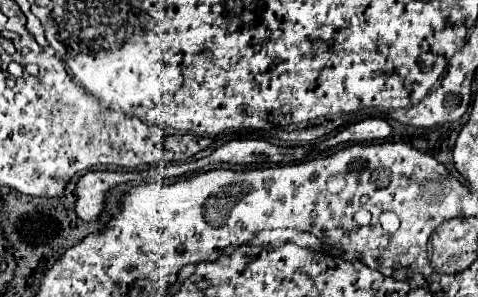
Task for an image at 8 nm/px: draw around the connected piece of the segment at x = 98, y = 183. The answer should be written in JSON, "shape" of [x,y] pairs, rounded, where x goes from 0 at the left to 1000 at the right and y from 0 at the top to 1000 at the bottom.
{"shape":[[[201,572],[184,579],[167,599],[163,613],[163,680],[159,680],[159,714],[172,741],[188,747],[209,727],[218,707],[222,653],[230,633],[264,613],[297,613],[305,606],[310,572],[297,579],[230,579],[230,572]]]}

